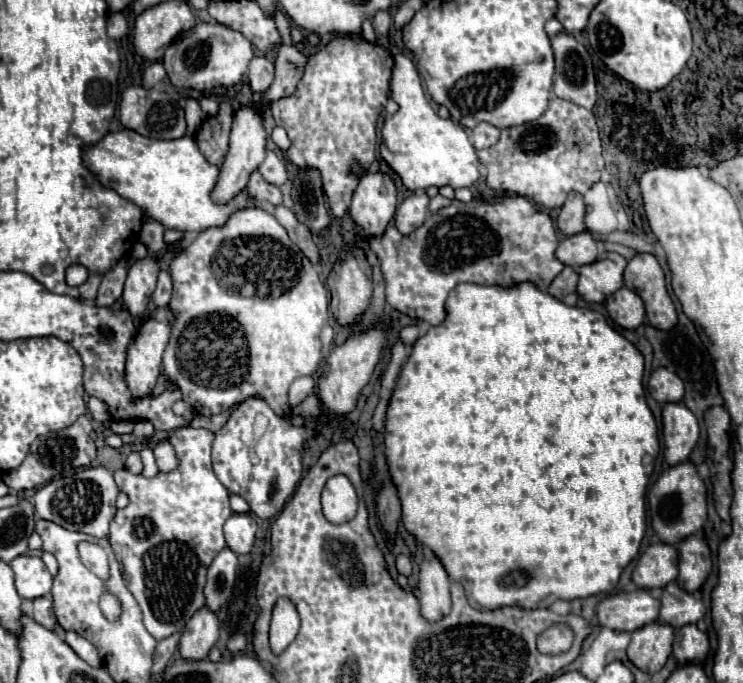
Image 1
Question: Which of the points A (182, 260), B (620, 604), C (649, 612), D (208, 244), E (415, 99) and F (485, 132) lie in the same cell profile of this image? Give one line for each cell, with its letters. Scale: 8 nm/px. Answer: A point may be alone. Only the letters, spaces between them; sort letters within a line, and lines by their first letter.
A D
B C
E
F

